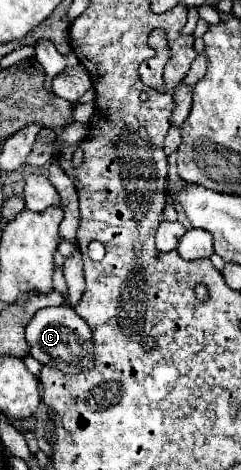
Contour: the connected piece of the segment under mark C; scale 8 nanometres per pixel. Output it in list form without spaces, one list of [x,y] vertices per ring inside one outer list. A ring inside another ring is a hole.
[[[70,306],[42,308],[26,326],[26,340],[30,344],[30,354],[42,364],[50,364],[66,374],[78,374],[82,370],[94,368],[94,338],[90,326],[74,312]]]

